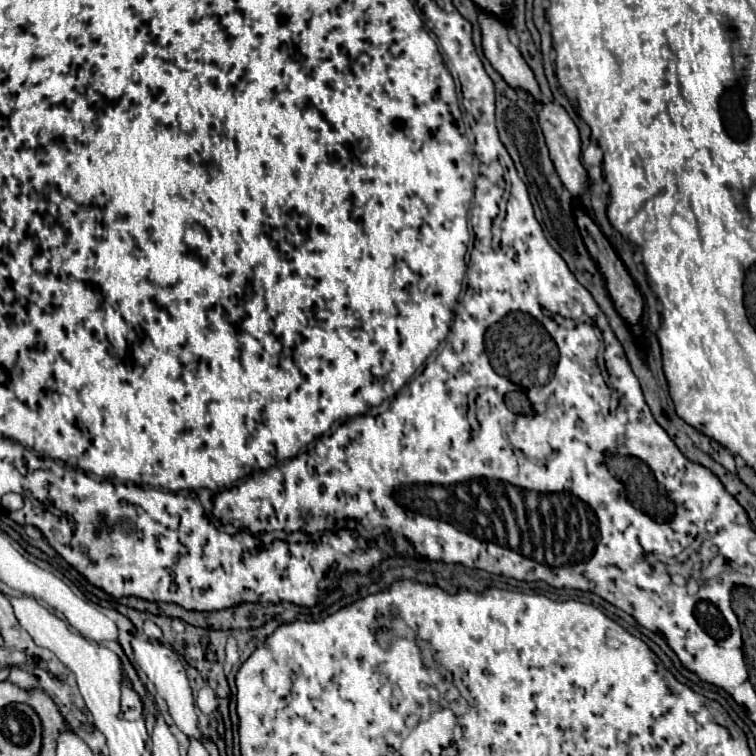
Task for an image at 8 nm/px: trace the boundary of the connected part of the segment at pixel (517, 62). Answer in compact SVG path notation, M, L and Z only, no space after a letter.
M480 12L478 20L482 28L484 54L494 66L494 70L498 70L498 74L502 74L502 78L506 78L510 86L518 86L520 92L530 90L534 98L540 98L540 88L534 72L522 58L520 50L508 40L508 28L492 14Z

